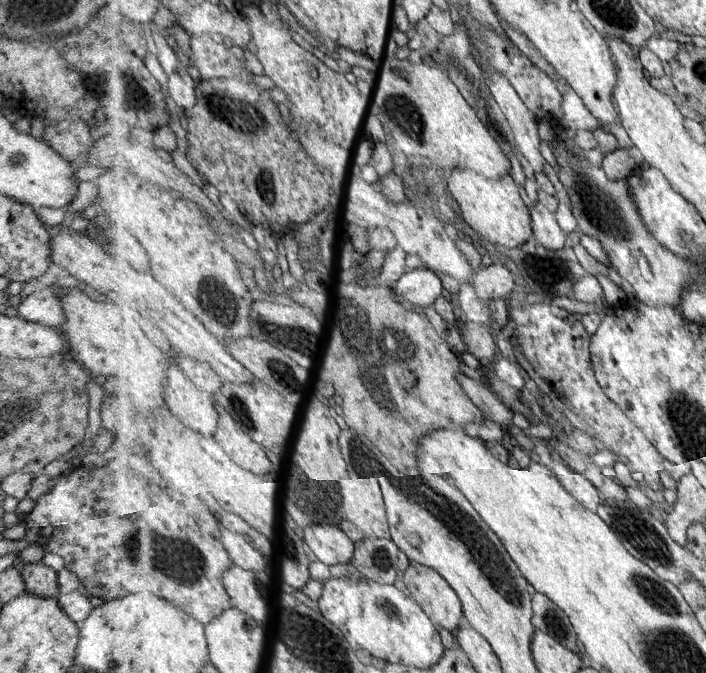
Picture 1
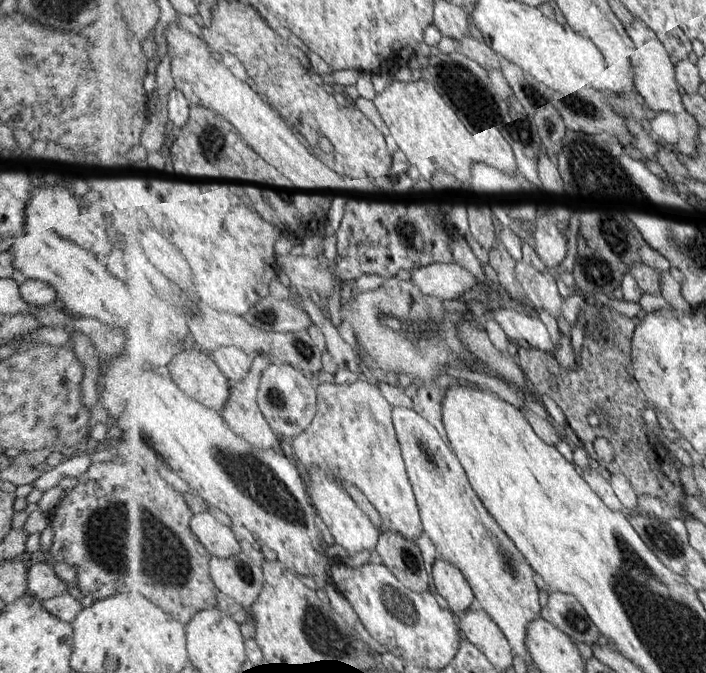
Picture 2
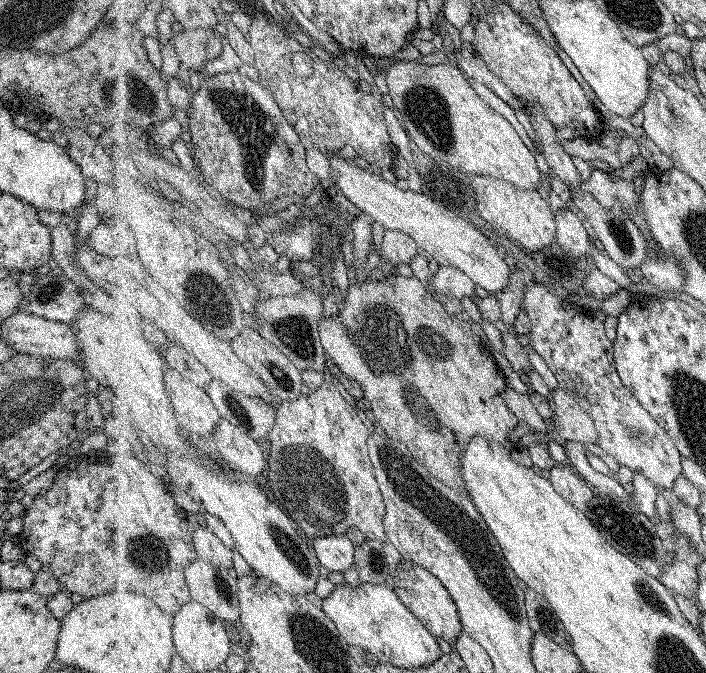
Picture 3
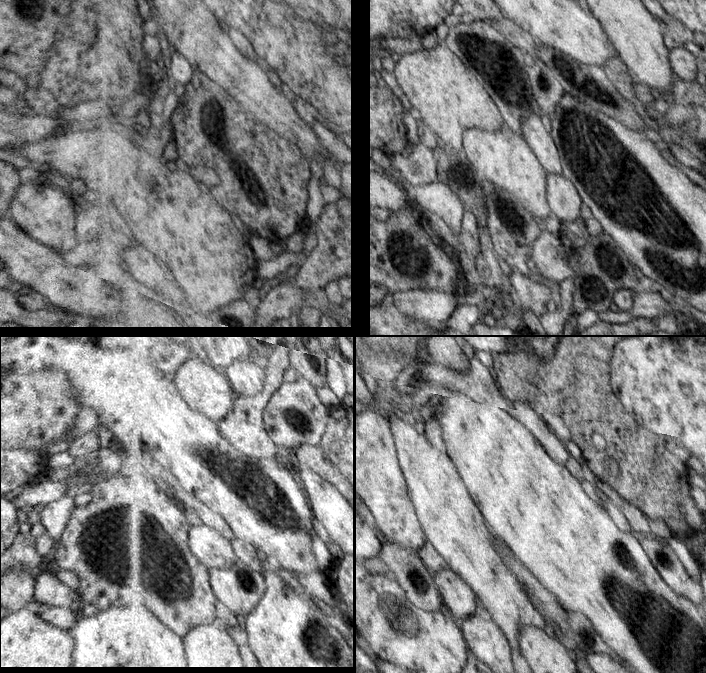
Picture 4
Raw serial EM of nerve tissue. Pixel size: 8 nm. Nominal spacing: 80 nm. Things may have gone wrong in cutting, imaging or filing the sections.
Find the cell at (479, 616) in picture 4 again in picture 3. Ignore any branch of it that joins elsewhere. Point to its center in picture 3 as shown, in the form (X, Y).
(478, 660)

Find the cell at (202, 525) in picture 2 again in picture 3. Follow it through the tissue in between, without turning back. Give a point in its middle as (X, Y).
(210, 549)

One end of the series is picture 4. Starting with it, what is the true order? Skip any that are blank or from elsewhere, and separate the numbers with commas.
4, 2, 1, 3

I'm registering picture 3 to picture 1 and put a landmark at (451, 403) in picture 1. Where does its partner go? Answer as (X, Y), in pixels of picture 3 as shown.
(485, 405)

